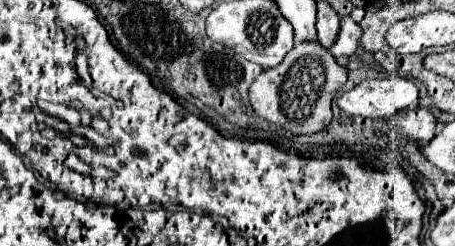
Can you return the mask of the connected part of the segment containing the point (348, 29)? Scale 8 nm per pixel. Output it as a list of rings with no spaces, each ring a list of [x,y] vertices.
[[[342,16],[340,18],[340,34],[330,48],[332,56],[354,56],[360,36],[362,36],[362,28],[350,16]]]

